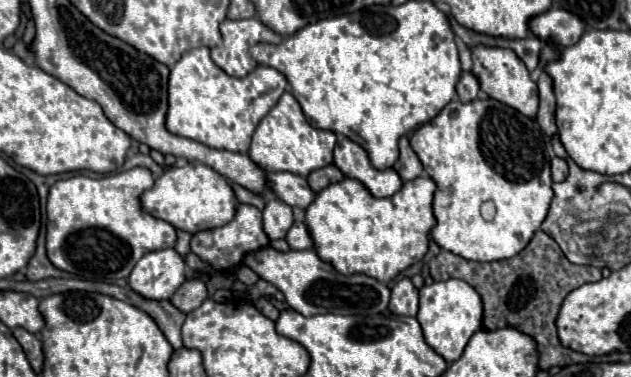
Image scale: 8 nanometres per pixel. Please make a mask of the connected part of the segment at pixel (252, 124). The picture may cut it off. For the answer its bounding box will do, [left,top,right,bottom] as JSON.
[166,47,286,153]

